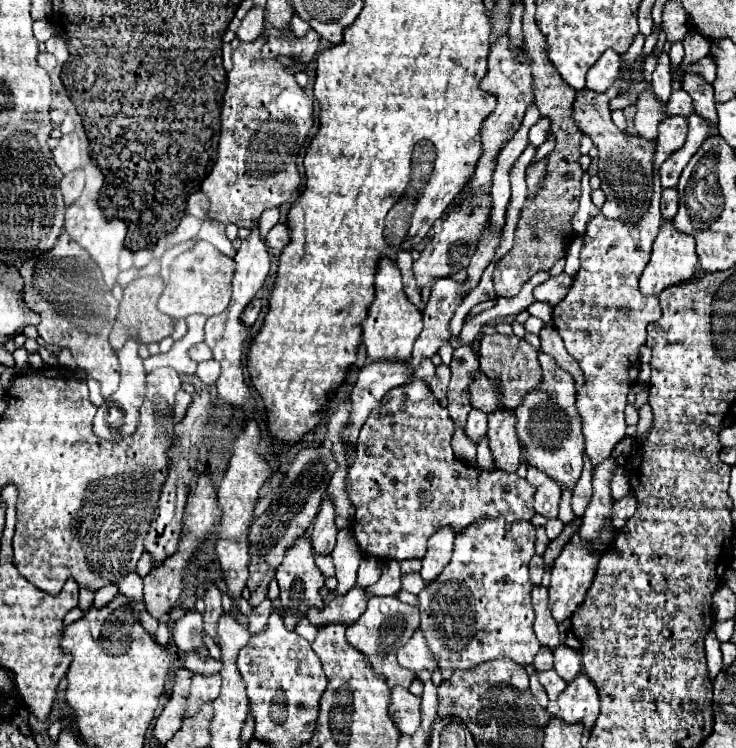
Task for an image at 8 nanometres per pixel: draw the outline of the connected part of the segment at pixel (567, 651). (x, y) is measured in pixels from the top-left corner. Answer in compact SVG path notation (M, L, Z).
M560 644L560 648L556 648L556 652L554 652L554 670L566 682L570 682L582 670L580 656L576 656L576 650L568 648L566 644Z

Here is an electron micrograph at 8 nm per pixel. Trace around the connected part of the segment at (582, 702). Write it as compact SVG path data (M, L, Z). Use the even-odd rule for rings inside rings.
M584 670L576 676L576 680L572 680L572 684L566 686L566 690L558 696L556 702L558 702L556 716L570 724L580 722L586 728L592 728L592 724L598 718L600 698L596 686L592 684L592 680L588 680L588 674Z

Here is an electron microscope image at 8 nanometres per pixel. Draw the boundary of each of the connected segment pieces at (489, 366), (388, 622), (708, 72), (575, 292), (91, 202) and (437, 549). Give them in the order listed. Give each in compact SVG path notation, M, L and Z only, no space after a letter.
M482 336L480 340L480 370L494 382L500 384L500 398L503 405L515 410L523 401L526 394L540 384L540 364L538 352L518 336Z
M372 596L368 600L366 612L352 626L348 626L346 638L356 650L360 650L360 652L364 652L368 656L370 666L376 670L376 674L380 674L380 676L384 676L388 680L388 686L410 686L414 678L424 682L426 700L422 704L422 728L426 732L430 732L432 722L436 720L438 686L432 682L430 672L408 672L408 668L402 668L396 662L396 650L400 648L400 642L408 642L412 632L416 632L418 626L420 626L420 614L418 614L416 606L404 604L396 596Z
M704 56L696 64L689 65L687 72L698 72L708 82L714 82L714 78L716 78L716 62L714 62L712 56Z
M668 116L660 122L658 128L658 150L656 150L656 180L654 180L654 198L652 198L652 206L646 212L646 216L642 218L642 222L638 224L628 224L628 222L620 222L620 220L606 220L602 214L598 214L596 218L592 218L588 222L586 234L584 234L584 246L580 252L580 272L576 274L572 288L568 290L566 298L554 306L552 312L552 322L556 326L556 330L560 332L568 354L572 354L582 372L584 372L584 386L578 392L578 400L576 400L576 408L582 416L582 428L584 428L584 440L586 440L586 454L592 460L592 466L600 464L604 458L610 456L612 448L626 436L626 422L624 422L624 406L626 406L626 396L630 386L636 382L638 378L638 368L640 368L640 360L638 360L638 348L646 342L646 326L648 322L654 322L662 316L660 312L660 302L658 296L644 296L640 292L638 280L640 274L644 272L646 264L648 264L648 256L652 250L652 242L658 234L662 216L660 216L660 194L662 194L662 186L658 180L658 168L660 164L678 148L682 148L684 140L686 140L686 132L688 132L688 118L686 116Z
M88 156L88 162L84 166L84 172L86 172L86 188L74 204L66 206L64 228L74 242L78 242L84 250L88 250L88 254L94 258L94 262L102 268L106 284L112 288L116 282L116 276L120 272L118 270L118 258L120 258L120 252L124 248L124 238L126 238L128 230L120 218L106 218L102 208L98 208L98 194L104 186L104 174L102 174L100 166L90 156Z
M440 528L440 532L428 538L428 552L422 560L422 570L420 570L420 576L424 578L426 584L432 582L448 564L454 546L454 536L456 532L452 532L452 528Z

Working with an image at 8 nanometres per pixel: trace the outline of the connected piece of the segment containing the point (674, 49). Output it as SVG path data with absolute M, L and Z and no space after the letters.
M678 41L671 45L671 49L669 51L670 63L671 63L671 73L674 75L677 67L682 62L684 57L684 48L683 42Z

